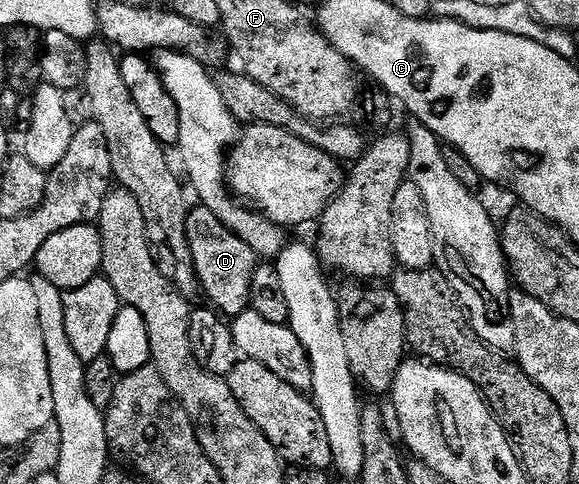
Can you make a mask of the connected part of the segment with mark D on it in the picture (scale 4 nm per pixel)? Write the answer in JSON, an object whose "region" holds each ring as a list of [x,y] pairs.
{"region":[[[195,207],[187,215],[187,238],[193,251],[195,274],[199,279],[202,296],[207,296],[210,308],[227,319],[234,319],[247,312],[251,304],[251,284],[255,268],[261,264],[260,258],[213,211]]]}

